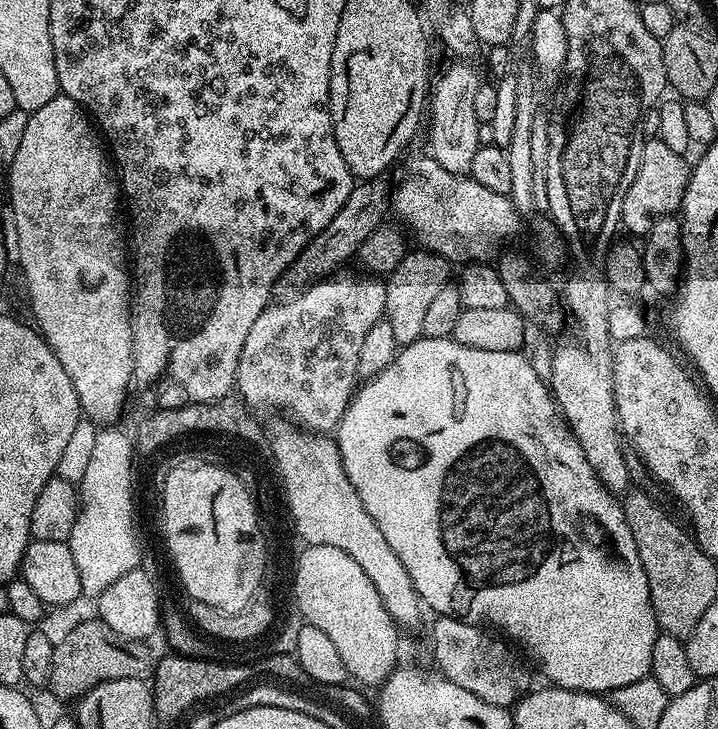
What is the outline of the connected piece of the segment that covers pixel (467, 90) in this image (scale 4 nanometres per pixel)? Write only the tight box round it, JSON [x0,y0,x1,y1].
[430,62,482,176]

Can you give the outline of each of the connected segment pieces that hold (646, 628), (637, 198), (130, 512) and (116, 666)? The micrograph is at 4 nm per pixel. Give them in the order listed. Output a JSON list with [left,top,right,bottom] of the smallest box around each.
[[334,338,658,694],[620,138,692,238],[67,430,141,598],[47,618,154,701]]

